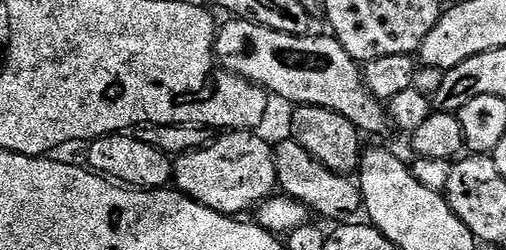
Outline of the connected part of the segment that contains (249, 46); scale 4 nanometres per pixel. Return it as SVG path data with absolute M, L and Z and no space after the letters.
M233 18L227 21L217 32L215 52L221 66L228 71L256 83L275 98L277 95L291 105L337 111L365 136L378 134L384 123L386 127L385 104L372 95L371 89L364 83L361 64L352 59L346 49L342 49L336 38L319 33L278 33L250 19Z

